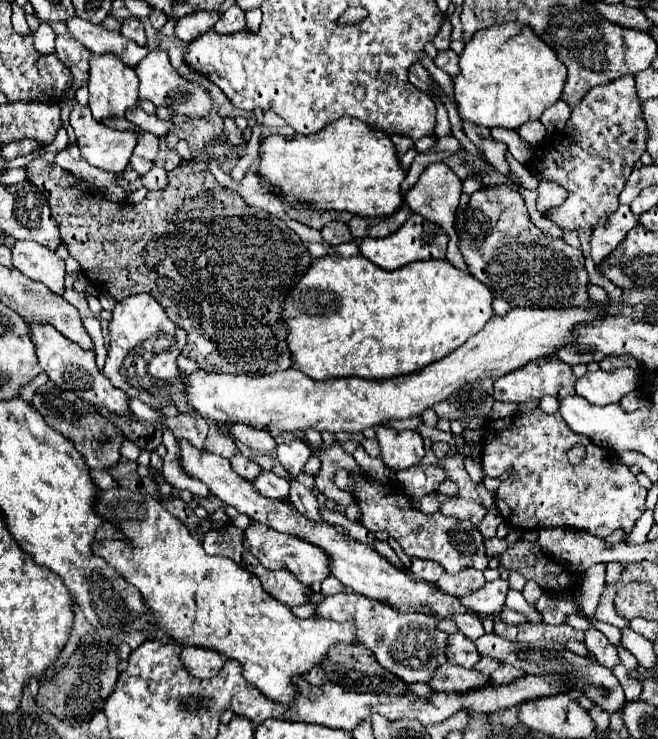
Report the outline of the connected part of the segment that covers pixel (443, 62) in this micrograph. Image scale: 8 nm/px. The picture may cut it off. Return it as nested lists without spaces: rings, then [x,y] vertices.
[[[452,50],[438,52],[438,56],[436,56],[434,62],[436,62],[436,66],[442,68],[446,74],[450,74],[450,76],[458,76],[460,66],[458,66],[458,54],[456,54],[456,52],[452,52]]]

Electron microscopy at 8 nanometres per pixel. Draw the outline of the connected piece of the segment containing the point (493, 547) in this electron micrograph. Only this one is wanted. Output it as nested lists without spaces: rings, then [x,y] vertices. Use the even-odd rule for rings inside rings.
[[[490,538],[490,540],[486,540],[486,554],[488,554],[488,558],[506,552],[506,548],[508,548],[506,540],[500,540],[500,538]]]

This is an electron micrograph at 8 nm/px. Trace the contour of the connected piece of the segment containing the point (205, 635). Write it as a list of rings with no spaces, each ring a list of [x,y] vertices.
[[[118,488],[118,490],[104,490],[104,494],[96,500],[98,514],[104,516],[110,522],[116,522],[122,532],[130,538],[130,542],[122,540],[102,540],[94,546],[94,554],[102,556],[110,566],[124,576],[130,584],[134,584],[140,592],[146,604],[156,614],[156,624],[170,632],[170,636],[184,646],[208,646],[212,650],[218,650],[226,658],[238,660],[242,664],[244,678],[256,686],[266,698],[274,702],[290,702],[294,700],[294,692],[298,692],[294,686],[294,676],[300,676],[308,672],[310,668],[322,664],[324,658],[328,658],[328,650],[334,644],[354,644],[356,638],[356,624],[354,620],[348,622],[334,622],[328,618],[298,618],[292,614],[292,610],[282,604],[280,600],[272,598],[260,584],[260,580],[246,572],[242,566],[234,564],[230,558],[222,556],[206,556],[202,542],[192,538],[188,528],[172,516],[160,500]]]

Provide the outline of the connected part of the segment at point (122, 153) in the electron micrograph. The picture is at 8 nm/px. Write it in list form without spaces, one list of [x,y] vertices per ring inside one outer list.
[[[80,104],[70,114],[70,126],[76,132],[76,142],[86,162],[106,172],[122,172],[126,168],[136,146],[134,132],[112,130],[96,122],[90,110]]]

